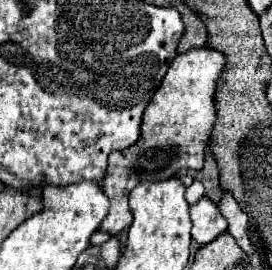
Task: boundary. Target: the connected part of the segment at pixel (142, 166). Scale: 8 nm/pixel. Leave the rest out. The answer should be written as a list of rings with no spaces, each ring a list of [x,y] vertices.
[[[192,48],[178,54],[142,114],[140,138],[126,150],[112,152],[108,158],[108,172],[100,180],[100,188],[110,198],[108,216],[100,224],[100,232],[110,236],[120,234],[132,224],[128,194],[140,182],[168,180],[178,170],[202,170],[204,150],[210,140],[210,126],[214,126],[214,92],[216,78],[224,70],[224,56],[212,48]]]

